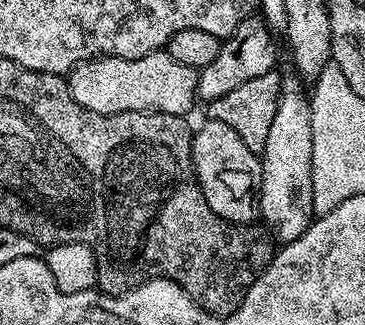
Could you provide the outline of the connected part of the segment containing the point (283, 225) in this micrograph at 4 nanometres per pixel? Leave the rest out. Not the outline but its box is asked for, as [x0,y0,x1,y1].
[258,75,315,242]

